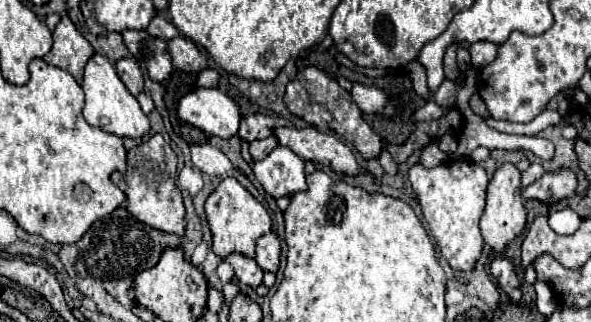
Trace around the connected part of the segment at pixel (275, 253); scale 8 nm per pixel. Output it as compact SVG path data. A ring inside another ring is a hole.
M265 234L257 240L257 256L255 262L267 270L267 272L277 272L279 270L279 256L281 256L281 242L277 240L277 236Z

